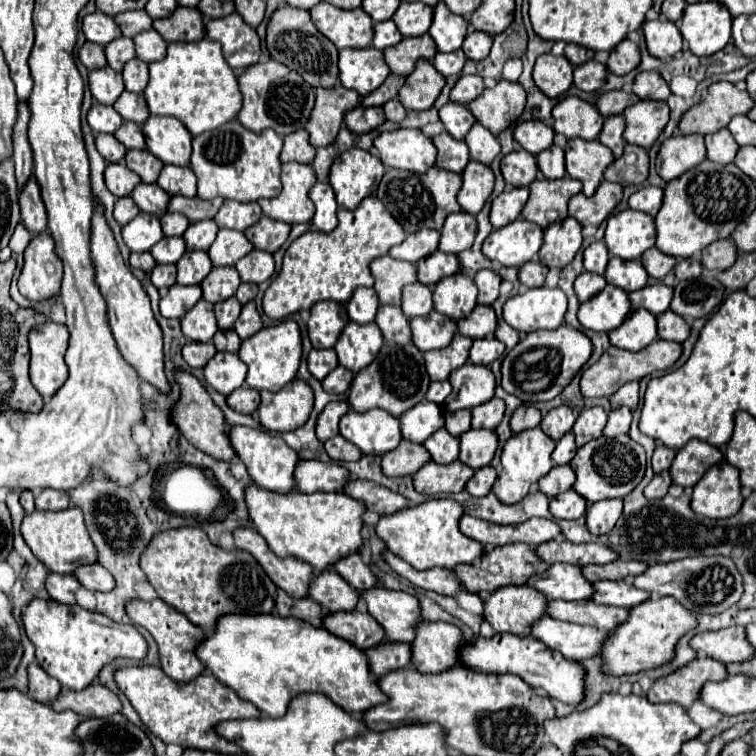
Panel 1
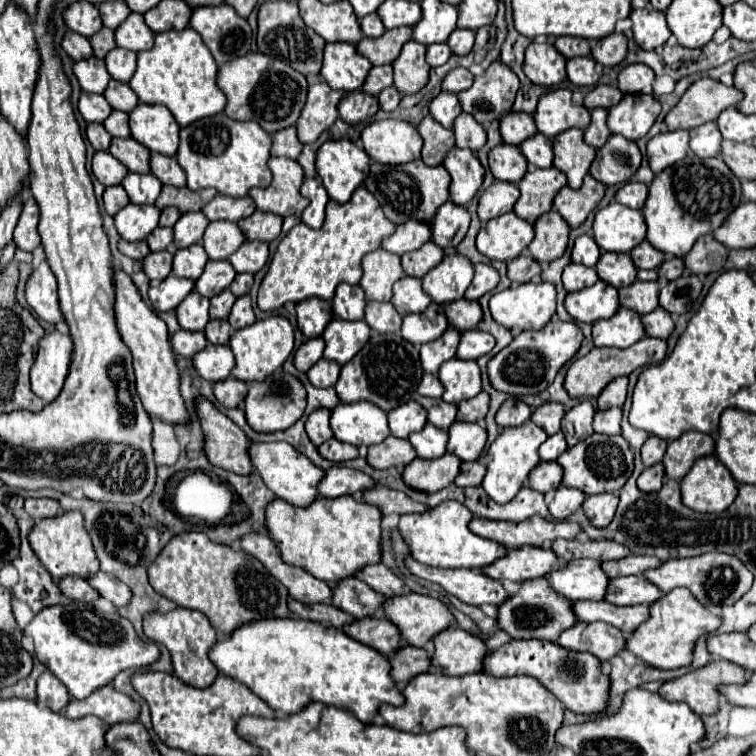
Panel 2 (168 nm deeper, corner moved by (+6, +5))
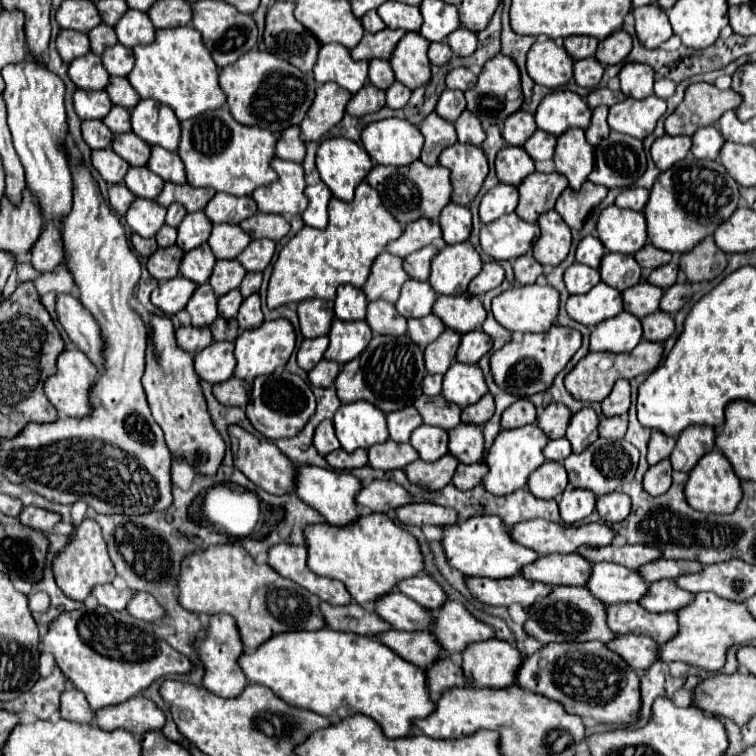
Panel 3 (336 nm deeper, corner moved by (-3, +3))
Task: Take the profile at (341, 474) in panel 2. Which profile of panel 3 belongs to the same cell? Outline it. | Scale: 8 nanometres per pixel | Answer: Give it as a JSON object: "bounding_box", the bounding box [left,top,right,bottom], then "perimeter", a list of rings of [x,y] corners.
{"bounding_box":[357,480,415,514],"perimeter":[[[375,480],[365,488],[361,488],[361,492],[357,494],[357,504],[361,514],[369,512],[389,514],[411,502],[415,502],[413,496],[393,480]]]}

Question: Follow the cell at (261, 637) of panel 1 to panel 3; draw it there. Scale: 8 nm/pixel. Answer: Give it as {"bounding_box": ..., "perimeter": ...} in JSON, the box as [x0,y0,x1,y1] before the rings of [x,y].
{"bounding_box":[239,628,435,738],"perimeter":[[[323,628],[317,632],[285,632],[273,636],[265,644],[261,644],[255,652],[245,652],[239,658],[239,666],[251,682],[263,684],[271,688],[279,698],[297,708],[307,708],[317,714],[331,718],[333,722],[365,714],[373,718],[385,732],[387,738],[407,738],[411,736],[411,726],[415,720],[427,718],[435,710],[435,702],[427,690],[425,670],[403,660],[383,642],[367,636],[355,636],[351,632],[335,632],[331,628]]]}

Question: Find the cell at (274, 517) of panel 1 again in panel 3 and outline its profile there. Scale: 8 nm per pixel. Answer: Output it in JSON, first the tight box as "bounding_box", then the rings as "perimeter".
{"bounding_box":[307,514,423,604],"perimeter":[[[383,514],[361,516],[357,522],[341,528],[315,524],[307,528],[307,550],[309,568],[319,576],[341,580],[357,604],[377,602],[381,596],[391,594],[401,580],[423,572],[423,554],[417,538]]]}

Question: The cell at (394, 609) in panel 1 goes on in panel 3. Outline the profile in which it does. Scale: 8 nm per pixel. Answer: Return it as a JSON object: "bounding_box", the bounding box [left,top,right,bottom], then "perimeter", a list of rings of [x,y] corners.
{"bounding_box":[435,600,495,654],"perimeter":[[[447,600],[439,612],[435,612],[435,636],[447,654],[463,652],[473,642],[495,638],[495,630],[477,620],[461,602]]]}

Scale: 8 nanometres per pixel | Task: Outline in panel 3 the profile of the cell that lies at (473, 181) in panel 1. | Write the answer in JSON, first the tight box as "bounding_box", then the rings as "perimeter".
{"bounding_box":[439,142,489,206],"perimeter":[[[455,142],[439,156],[439,164],[451,170],[453,196],[451,202],[467,206],[481,190],[489,172],[487,156],[479,146]]]}

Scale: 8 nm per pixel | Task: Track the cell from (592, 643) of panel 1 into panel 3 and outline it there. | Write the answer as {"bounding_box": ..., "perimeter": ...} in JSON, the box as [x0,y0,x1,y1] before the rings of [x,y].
{"bounding_box":[607,634,659,672],"perimeter":[[[621,634],[611,644],[607,644],[613,652],[619,652],[637,672],[651,668],[659,660],[659,646],[649,636]]]}

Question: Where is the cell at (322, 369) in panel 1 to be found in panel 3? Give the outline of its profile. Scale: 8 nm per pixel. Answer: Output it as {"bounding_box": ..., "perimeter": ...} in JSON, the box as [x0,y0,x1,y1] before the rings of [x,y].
{"bounding_box":[297,336,327,370],"perimeter":[[[319,336],[319,338],[311,338],[311,340],[303,340],[297,352],[297,364],[303,370],[311,370],[319,360],[323,360],[323,352],[327,350],[327,336]]]}

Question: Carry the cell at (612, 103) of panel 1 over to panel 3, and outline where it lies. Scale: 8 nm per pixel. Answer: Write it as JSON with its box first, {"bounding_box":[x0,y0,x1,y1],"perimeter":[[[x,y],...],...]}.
{"bounding_box":[587,88,621,110],"perimeter":[[[595,88],[595,90],[591,90],[591,94],[587,96],[587,106],[593,110],[593,108],[597,108],[597,106],[601,106],[601,104],[613,106],[613,104],[617,104],[619,100],[621,100],[621,96],[619,96],[617,92],[613,92],[613,90],[609,90],[609,88]]]}

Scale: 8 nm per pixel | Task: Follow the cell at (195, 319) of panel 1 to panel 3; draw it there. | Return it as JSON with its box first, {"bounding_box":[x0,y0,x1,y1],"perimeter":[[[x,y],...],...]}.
{"bounding_box":[187,284,217,328],"perimeter":[[[209,284],[197,286],[191,300],[187,302],[187,312],[197,328],[211,324],[217,318],[217,296]]]}

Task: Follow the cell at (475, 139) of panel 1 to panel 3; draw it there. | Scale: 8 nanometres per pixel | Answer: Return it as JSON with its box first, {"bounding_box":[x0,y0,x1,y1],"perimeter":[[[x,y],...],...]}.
{"bounding_box":[455,110,485,146],"perimeter":[[[463,110],[461,116],[455,120],[455,130],[457,130],[457,140],[463,144],[481,146],[481,142],[485,140],[485,132],[483,132],[479,120],[475,116],[471,116],[471,112],[467,112],[467,110]]]}

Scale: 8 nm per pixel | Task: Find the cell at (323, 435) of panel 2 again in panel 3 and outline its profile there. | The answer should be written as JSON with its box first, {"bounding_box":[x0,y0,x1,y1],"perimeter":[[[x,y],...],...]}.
{"bounding_box":[313,420,339,456],"perimeter":[[[323,420],[317,430],[315,430],[315,436],[313,436],[313,446],[317,448],[317,452],[321,456],[327,456],[329,452],[333,450],[339,450],[339,440],[335,436],[335,430],[333,430],[333,424],[331,420]]]}

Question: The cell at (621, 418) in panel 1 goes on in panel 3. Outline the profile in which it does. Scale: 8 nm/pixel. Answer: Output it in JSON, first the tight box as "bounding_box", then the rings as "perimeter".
{"bounding_box":[599,418,627,440],"perimeter":[[[601,418],[599,422],[599,436],[601,438],[613,438],[619,440],[627,432],[627,418]]]}

